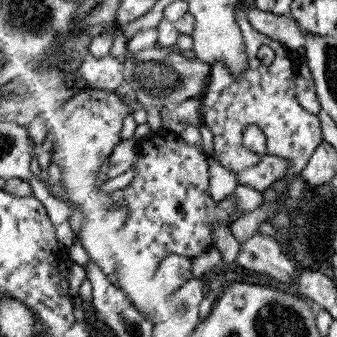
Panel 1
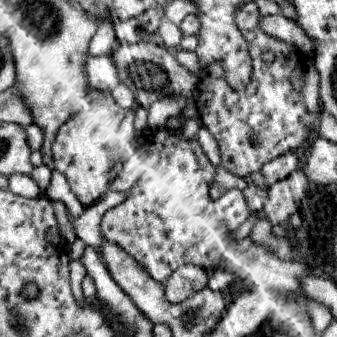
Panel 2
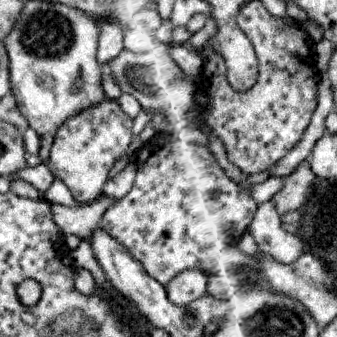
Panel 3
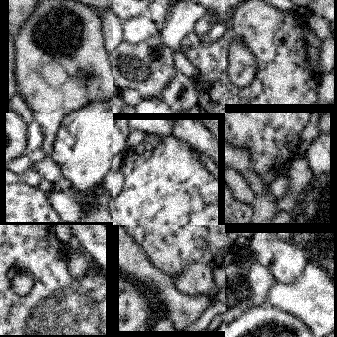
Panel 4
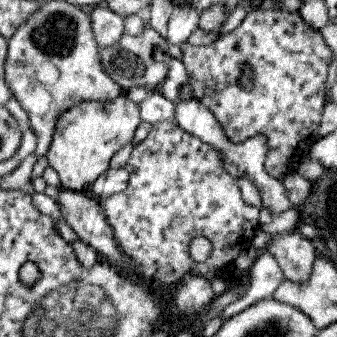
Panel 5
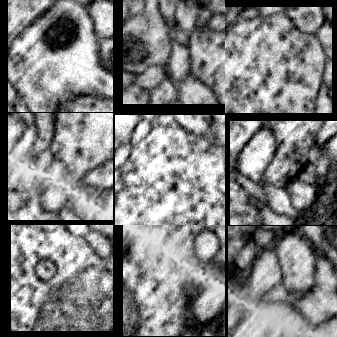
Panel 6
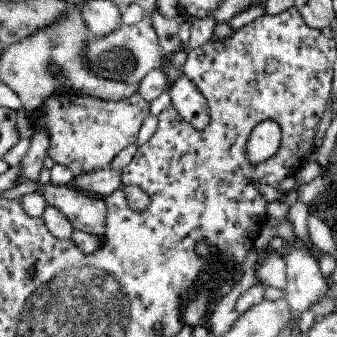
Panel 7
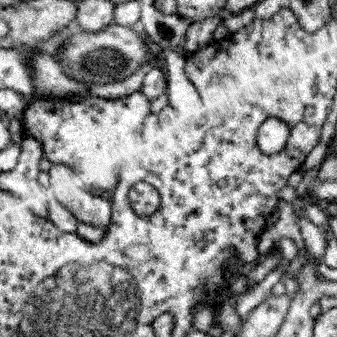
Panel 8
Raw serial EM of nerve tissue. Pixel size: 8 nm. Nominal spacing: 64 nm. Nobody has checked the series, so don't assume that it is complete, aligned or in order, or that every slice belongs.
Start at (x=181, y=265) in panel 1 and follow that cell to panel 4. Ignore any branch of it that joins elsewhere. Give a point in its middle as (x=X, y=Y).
(x=199, y=280)

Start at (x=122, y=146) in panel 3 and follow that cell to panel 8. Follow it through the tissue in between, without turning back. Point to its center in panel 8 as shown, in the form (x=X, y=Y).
(x=86, y=134)

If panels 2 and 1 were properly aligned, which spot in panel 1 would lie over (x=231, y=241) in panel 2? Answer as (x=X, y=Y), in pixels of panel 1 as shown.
(x=234, y=237)

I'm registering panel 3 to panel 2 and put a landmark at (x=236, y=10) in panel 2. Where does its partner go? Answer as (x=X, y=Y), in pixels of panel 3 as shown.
(x=238, y=8)

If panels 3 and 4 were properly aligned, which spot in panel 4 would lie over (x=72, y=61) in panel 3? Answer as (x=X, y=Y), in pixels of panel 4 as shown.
(x=78, y=55)

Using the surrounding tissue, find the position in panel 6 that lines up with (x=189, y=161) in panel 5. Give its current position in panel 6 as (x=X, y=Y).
(x=186, y=161)

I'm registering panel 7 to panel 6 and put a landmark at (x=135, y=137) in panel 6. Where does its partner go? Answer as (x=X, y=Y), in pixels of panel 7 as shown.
(x=138, y=137)

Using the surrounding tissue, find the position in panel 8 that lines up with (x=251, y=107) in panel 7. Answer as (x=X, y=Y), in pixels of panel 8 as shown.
(x=255, y=104)

